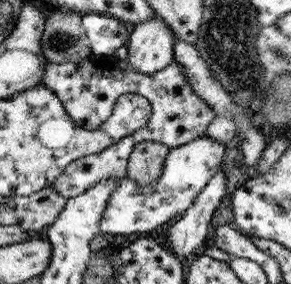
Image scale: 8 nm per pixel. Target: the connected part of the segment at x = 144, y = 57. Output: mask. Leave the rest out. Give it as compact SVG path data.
M154 16L134 24L126 61L144 74L156 74L176 59L176 39L164 18Z

